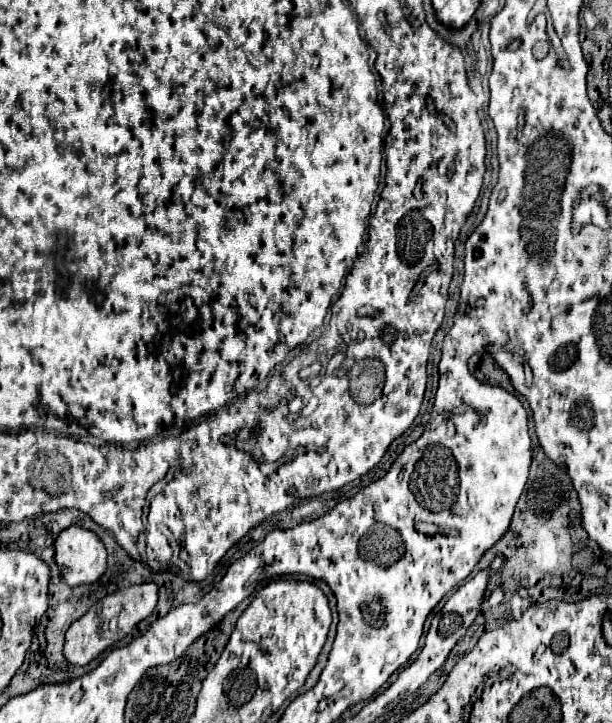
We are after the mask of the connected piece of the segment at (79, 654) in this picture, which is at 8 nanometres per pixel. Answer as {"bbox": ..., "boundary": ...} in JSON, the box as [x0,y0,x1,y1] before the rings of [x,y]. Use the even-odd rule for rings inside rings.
{"bbox":[65,583,159,665],"boundary":[[[143,583],[143,585],[133,585],[127,587],[123,591],[111,593],[105,599],[97,601],[81,619],[77,619],[75,623],[69,625],[67,633],[65,633],[65,659],[73,665],[87,665],[93,659],[97,659],[105,649],[109,649],[115,641],[123,639],[127,633],[131,633],[131,629],[147,619],[155,607],[157,607],[157,599],[159,599],[159,587],[155,583]],[[113,617],[119,617],[119,631],[117,635],[111,633],[109,629],[109,621]]]}

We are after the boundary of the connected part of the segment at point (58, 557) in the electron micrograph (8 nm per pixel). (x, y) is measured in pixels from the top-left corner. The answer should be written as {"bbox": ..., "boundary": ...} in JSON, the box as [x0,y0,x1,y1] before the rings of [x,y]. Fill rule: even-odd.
{"bbox":[55,525,107,587],"boundary":[[[73,525],[55,539],[55,563],[69,587],[95,583],[105,573],[107,551],[95,533]]]}

